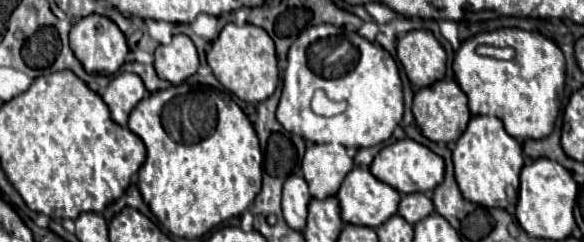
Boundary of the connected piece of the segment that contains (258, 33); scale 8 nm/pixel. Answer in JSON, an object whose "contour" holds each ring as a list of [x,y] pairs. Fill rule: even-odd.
{"contour":[[[229,22],[219,38],[211,44],[211,50],[207,52],[207,64],[211,66],[215,78],[237,98],[245,102],[263,102],[267,100],[279,80],[279,68],[277,68],[277,54],[275,54],[275,44],[271,42],[271,36],[255,26],[255,24],[243,24],[237,26]]]}

